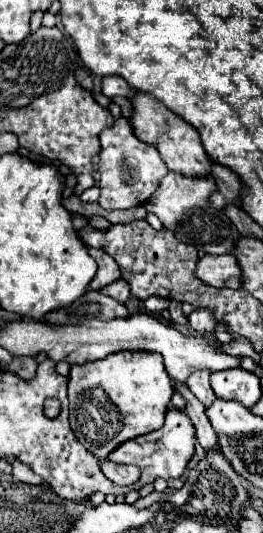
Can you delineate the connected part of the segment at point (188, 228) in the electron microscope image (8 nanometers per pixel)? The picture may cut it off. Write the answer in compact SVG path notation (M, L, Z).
M168 171L166 177L158 183L152 197L144 203L144 209L148 213L154 213L162 225L174 233L176 239L184 241L186 245L194 245L196 249L202 247L204 253L212 255L224 255L234 249L236 239L240 233L236 227L228 221L224 211L214 209L208 201L208 197L216 191L216 183L210 181L210 177L186 177L174 171Z

